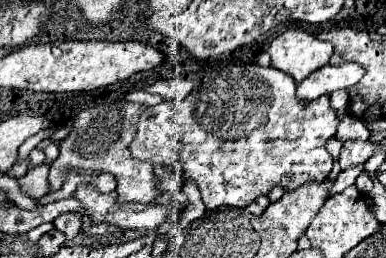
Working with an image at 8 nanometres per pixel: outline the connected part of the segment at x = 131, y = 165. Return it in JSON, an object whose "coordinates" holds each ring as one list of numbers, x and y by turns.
{"coordinates":[[118,100,112,104,98,104,94,108,82,110,74,118,70,134,58,144,60,156,50,166,48,192,60,190,68,172,96,170,96,172,108,172,116,178,116,182,118,182,116,184,116,192,118,192,116,202,118,204,154,202,162,194,162,190,156,186,154,168,146,166,146,162,138,162,134,158,130,158,130,150,128,150,128,146,136,136,137,123,144,110,146,110,146,106,126,102,126,100]]}

